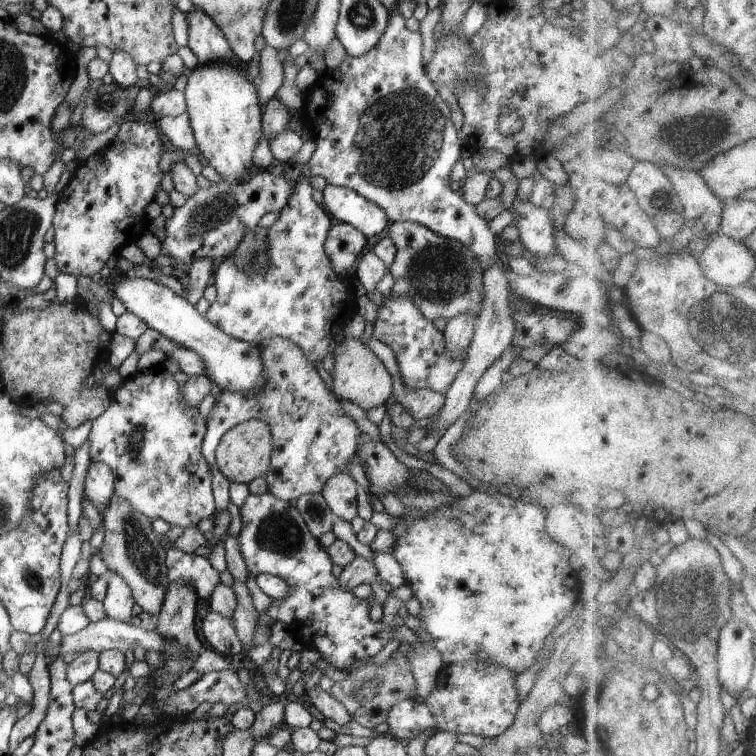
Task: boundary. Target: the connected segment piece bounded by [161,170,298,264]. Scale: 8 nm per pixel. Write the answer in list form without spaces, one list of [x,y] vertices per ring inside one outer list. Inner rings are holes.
[[[267,170],[252,176],[248,182],[230,184],[214,183],[208,188],[200,188],[196,194],[186,199],[184,206],[175,208],[174,216],[166,219],[166,238],[164,244],[166,255],[174,258],[176,263],[194,263],[200,258],[227,258],[242,242],[242,238],[258,227],[260,219],[269,212],[281,212],[294,194],[297,180],[284,175],[276,176]]]

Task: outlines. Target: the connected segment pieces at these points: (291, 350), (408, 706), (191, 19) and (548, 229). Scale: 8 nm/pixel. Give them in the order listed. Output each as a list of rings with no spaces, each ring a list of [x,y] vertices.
[[[270,338],[257,346],[264,362],[268,386],[260,392],[220,391],[218,400],[205,419],[207,430],[201,445],[202,456],[209,467],[214,466],[216,448],[228,430],[251,419],[262,420],[270,428],[274,446],[265,477],[267,492],[284,502],[294,502],[304,494],[323,491],[324,484],[334,474],[349,473],[348,462],[356,458],[361,433],[298,346],[287,338]]]
[[[410,699],[392,704],[385,722],[389,727],[387,734],[397,740],[406,740],[407,744],[416,738],[419,731],[426,728],[436,729],[436,720],[432,718],[430,706],[424,701],[416,704]]]
[[[200,8],[186,13],[188,19],[188,48],[198,58],[199,65],[228,62],[244,73],[248,65],[236,57],[222,30]]]
[[[514,200],[511,207],[514,214],[514,226],[520,232],[521,244],[536,258],[552,258],[558,254],[552,228],[554,221],[551,219],[552,211],[547,211],[532,202]]]

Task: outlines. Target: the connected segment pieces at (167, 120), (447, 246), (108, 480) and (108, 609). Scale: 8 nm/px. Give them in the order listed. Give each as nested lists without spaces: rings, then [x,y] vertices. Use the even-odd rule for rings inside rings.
[[[188,114],[180,116],[164,116],[159,118],[157,125],[164,136],[185,155],[194,152],[196,149],[194,134],[190,127],[190,118]]]
[[[411,221],[390,223],[388,237],[396,244],[396,258],[389,267],[394,278],[390,296],[408,298],[420,308],[424,318],[432,322],[440,318],[448,322],[458,314],[474,314],[475,317],[480,314],[485,271],[470,248]]]
[[[92,461],[92,464],[88,466],[84,493],[86,499],[93,503],[100,515],[115,494],[114,482],[116,479],[112,472],[102,462]]]
[[[109,573],[106,577],[108,592],[106,598],[102,600],[102,605],[106,616],[112,620],[130,622],[132,609],[134,608],[134,598],[128,584],[116,573]]]

